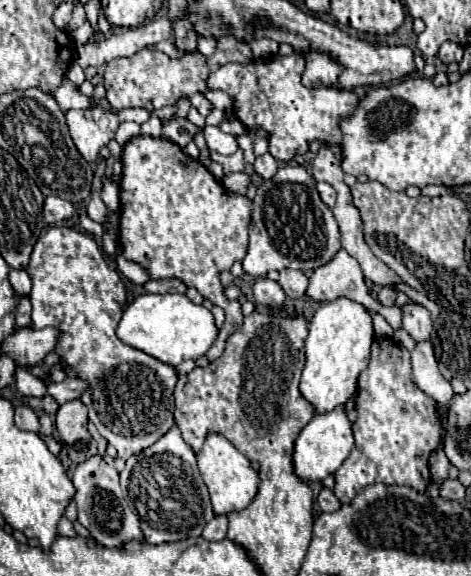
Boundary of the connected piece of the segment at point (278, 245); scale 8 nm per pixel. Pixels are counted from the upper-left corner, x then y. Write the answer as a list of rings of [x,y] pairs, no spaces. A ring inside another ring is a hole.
[[[282,166],[274,178],[258,186],[256,198],[252,200],[248,234],[250,242],[242,268],[254,278],[282,268],[296,268],[304,272],[316,270],[318,266],[330,262],[330,258],[334,258],[334,254],[340,250],[336,218],[320,200],[316,180],[302,166]]]

